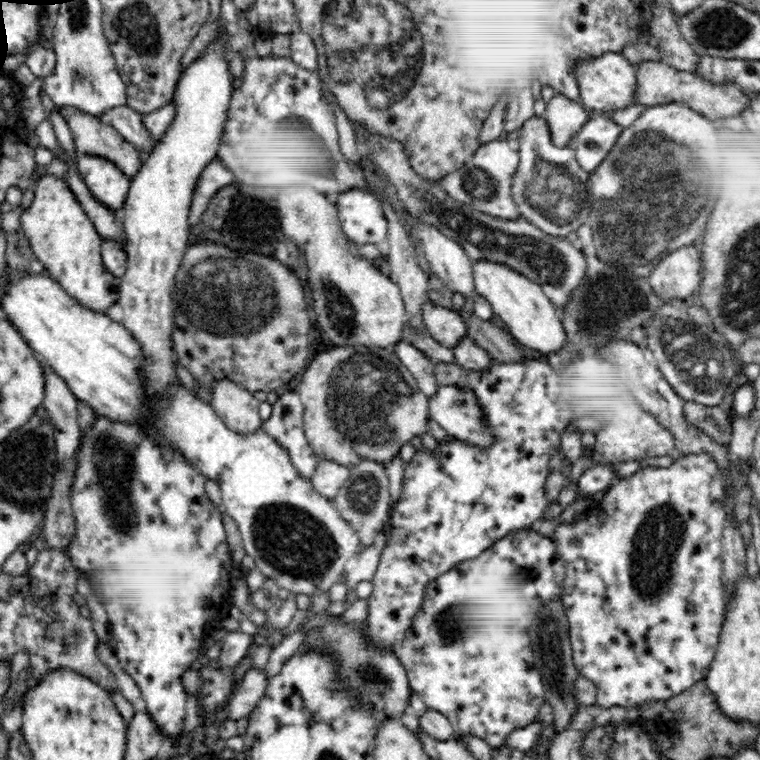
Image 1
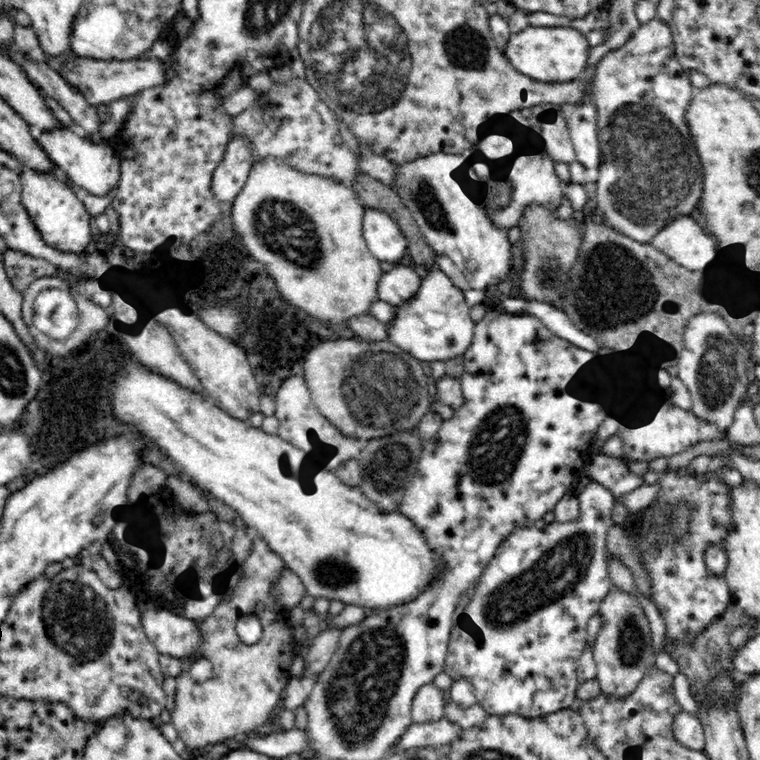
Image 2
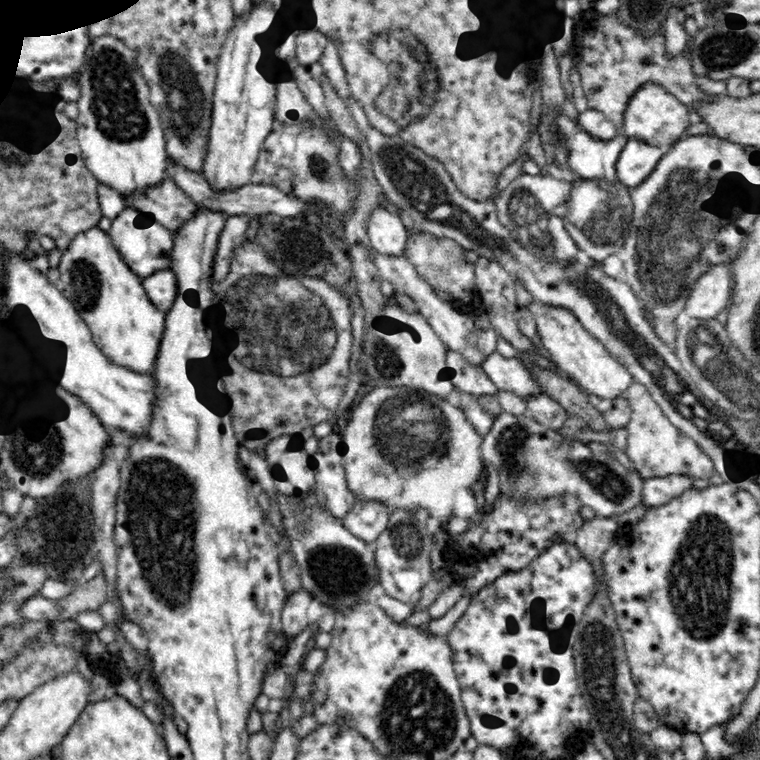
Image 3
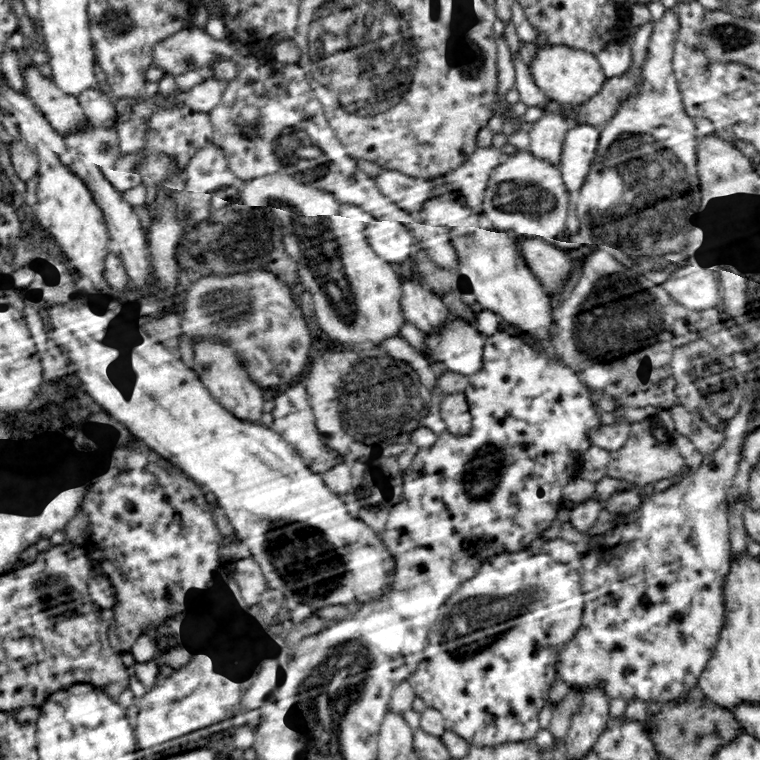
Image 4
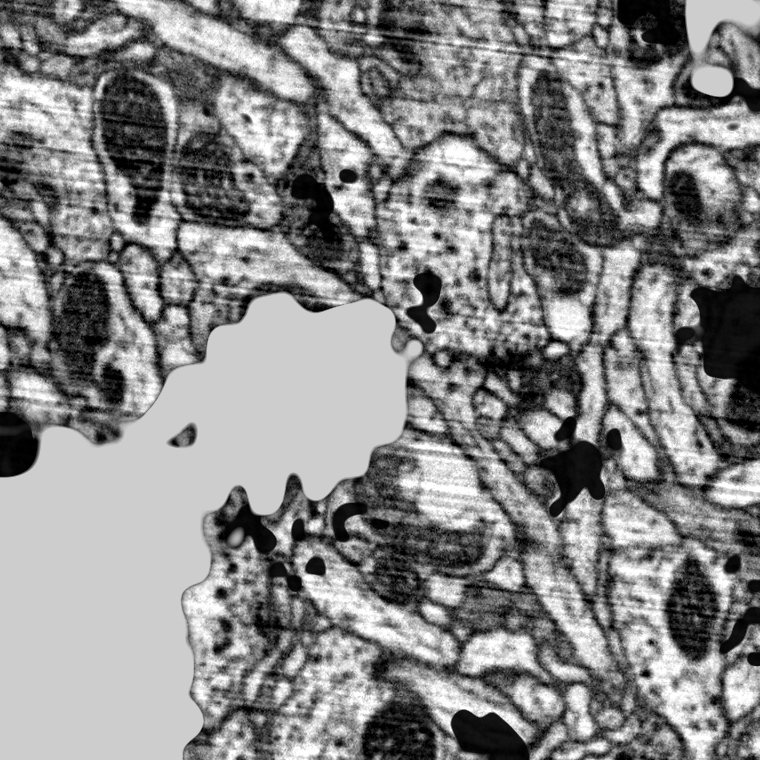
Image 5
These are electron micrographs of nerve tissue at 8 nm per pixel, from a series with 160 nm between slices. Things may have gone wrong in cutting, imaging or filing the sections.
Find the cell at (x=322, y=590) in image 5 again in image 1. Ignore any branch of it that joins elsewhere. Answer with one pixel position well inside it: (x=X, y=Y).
(x=238, y=409)

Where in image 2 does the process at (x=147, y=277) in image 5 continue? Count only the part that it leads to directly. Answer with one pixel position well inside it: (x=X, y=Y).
(x=95, y=166)

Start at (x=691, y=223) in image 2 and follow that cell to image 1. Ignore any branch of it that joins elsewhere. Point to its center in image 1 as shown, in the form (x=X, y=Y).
(x=678, y=276)

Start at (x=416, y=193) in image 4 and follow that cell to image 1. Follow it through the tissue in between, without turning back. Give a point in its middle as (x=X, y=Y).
(x=485, y=181)

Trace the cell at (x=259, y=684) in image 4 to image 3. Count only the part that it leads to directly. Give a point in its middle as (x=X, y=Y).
(x=285, y=752)

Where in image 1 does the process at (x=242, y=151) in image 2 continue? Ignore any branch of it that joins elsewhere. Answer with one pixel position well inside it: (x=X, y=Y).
(x=216, y=176)

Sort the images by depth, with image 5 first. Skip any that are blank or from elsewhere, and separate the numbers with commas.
5, 3, 1, 4, 2

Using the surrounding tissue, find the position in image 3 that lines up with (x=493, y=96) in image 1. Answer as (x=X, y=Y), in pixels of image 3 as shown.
(x=524, y=120)

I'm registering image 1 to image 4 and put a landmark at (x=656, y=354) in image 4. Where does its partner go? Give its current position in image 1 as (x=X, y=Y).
(x=646, y=337)

